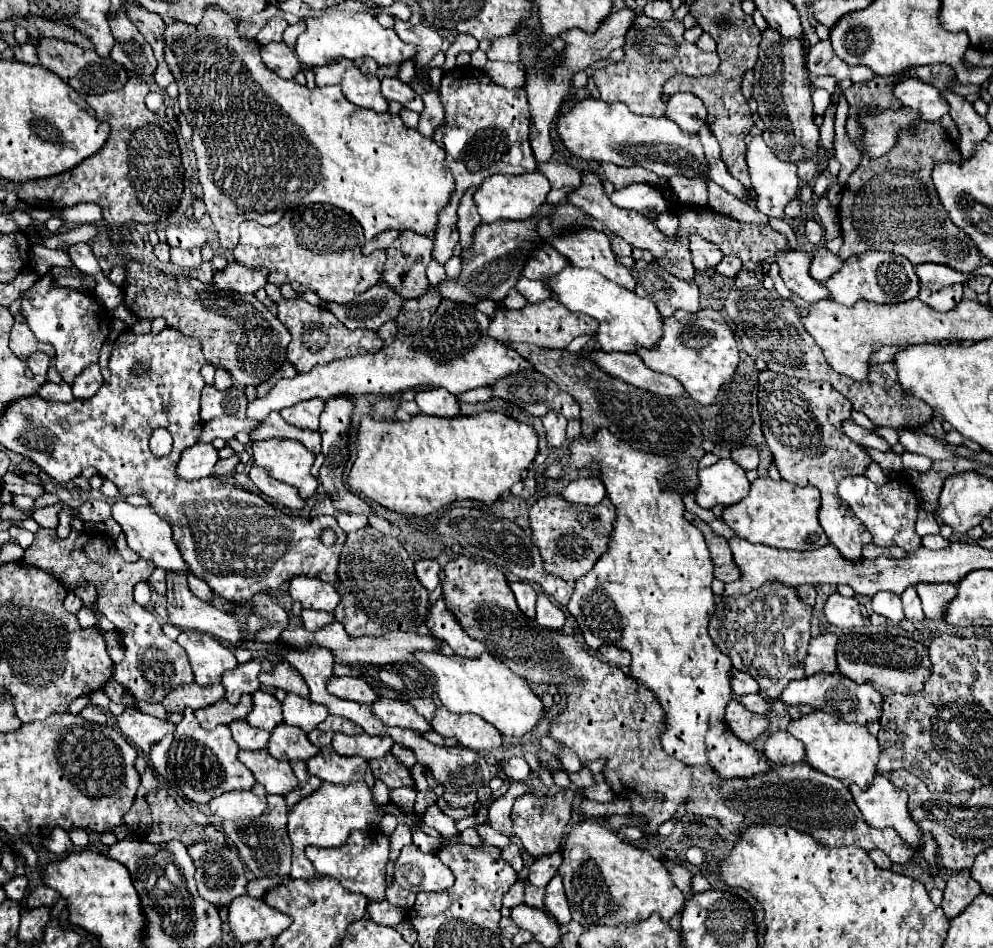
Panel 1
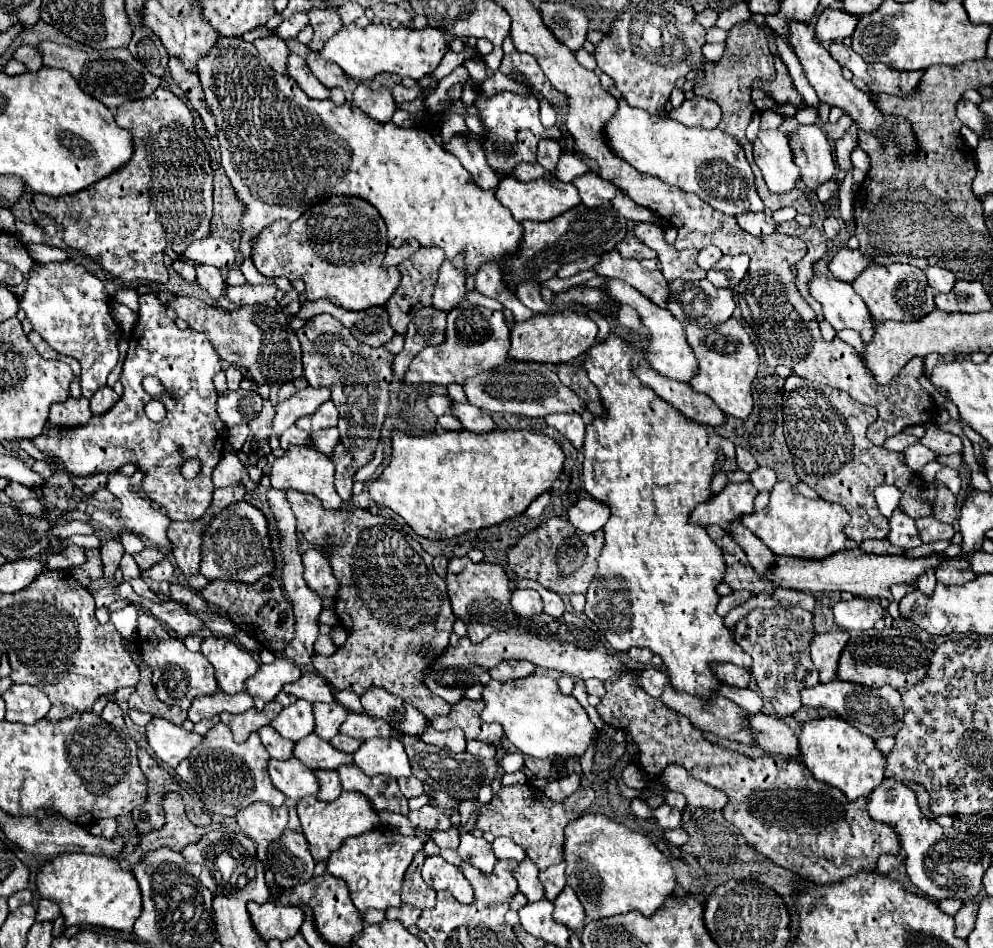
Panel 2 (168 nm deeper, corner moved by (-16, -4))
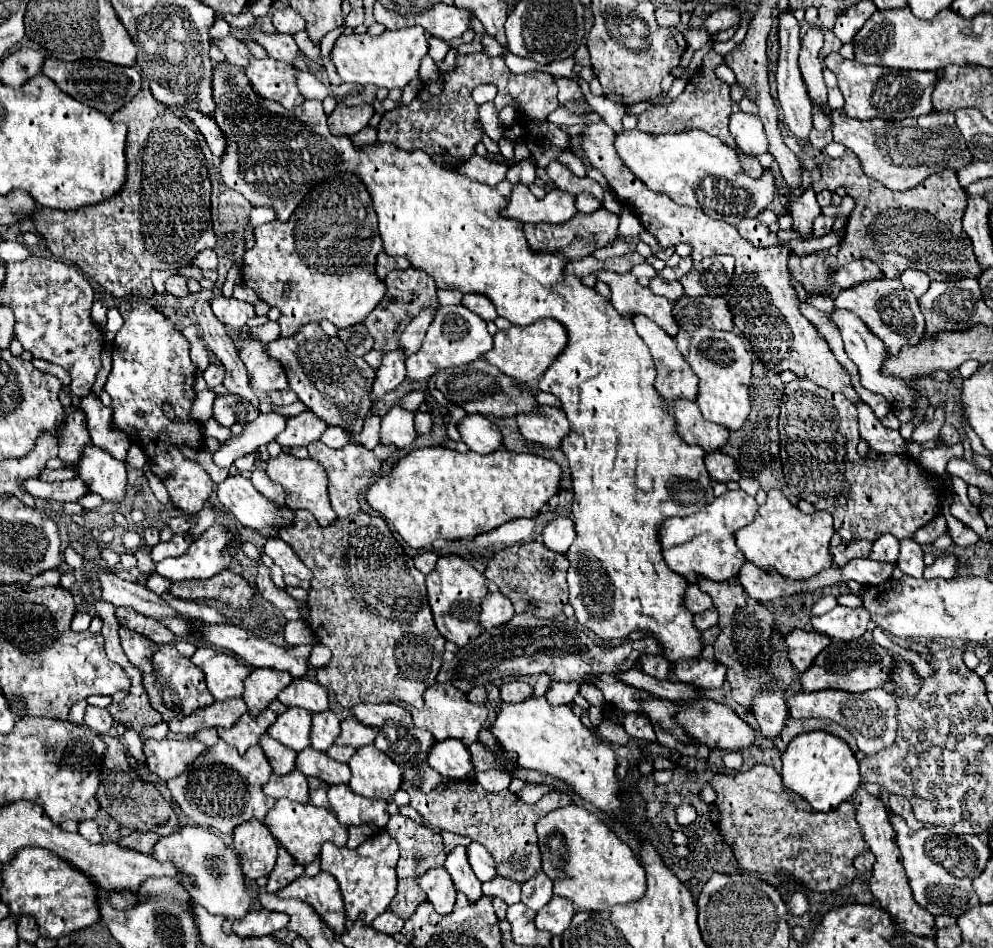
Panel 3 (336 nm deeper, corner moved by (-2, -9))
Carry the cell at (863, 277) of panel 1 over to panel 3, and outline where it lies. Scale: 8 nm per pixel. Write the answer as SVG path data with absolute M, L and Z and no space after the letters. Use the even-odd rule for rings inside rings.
M872 279L850 289L842 289L834 299L834 305L858 313L866 327L884 341L890 353L898 353L902 345L916 343L924 333L924 315L920 313L918 299L902 287L900 279Z

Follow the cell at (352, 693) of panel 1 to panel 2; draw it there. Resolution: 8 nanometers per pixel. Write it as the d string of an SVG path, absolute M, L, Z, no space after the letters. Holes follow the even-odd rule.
M370 688L360 702L370 718L384 718L392 730L408 736L420 736L428 728L428 720L412 704L396 698L384 688Z

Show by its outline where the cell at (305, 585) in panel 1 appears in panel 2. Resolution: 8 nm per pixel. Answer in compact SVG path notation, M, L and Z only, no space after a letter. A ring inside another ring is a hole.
M306 550L306 554L302 556L302 564L304 564L304 580L308 582L308 586L318 592L318 596L330 596L336 598L336 590L338 590L338 582L332 574L332 568L328 564L328 558L320 552L320 550Z

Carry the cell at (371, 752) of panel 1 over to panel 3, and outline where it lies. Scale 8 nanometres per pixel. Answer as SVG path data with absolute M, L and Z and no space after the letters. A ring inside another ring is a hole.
M374 745L358 749L348 765L352 771L348 785L362 797L378 797L390 801L402 785L402 769Z

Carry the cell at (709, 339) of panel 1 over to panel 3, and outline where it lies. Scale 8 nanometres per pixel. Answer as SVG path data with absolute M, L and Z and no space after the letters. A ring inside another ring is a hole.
M700 327L694 333L678 331L674 341L678 345L678 351L684 355L684 359L700 379L696 405L700 407L702 415L708 421L724 425L730 431L740 429L750 413L748 385L750 385L750 371L752 371L752 359L742 339L736 333Z

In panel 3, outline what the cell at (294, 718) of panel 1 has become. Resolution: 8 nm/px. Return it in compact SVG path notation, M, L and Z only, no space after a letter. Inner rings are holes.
M322 711L312 715L310 743L316 751L328 751L340 731L340 721L332 711Z

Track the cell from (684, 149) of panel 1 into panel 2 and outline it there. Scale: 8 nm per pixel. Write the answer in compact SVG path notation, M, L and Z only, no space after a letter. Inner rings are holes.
M622 100L618 112L606 124L606 136L614 154L630 166L660 178L670 186L678 186L684 192L700 196L700 200L708 202L722 214L738 216L764 210L764 202L756 192L754 174L742 146L720 128L688 128L676 120L656 118L640 108L630 108Z

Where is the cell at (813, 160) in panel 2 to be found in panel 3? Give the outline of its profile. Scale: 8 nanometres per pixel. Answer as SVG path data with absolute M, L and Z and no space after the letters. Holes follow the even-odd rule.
M812 187L800 189L802 193L790 201L790 215L794 219L794 229L802 235L810 235L814 219L820 215L820 205Z

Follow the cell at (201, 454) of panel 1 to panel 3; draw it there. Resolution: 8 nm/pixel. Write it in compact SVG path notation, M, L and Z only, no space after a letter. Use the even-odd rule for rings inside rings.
M244 475L224 479L216 487L216 497L230 513L234 513L234 517L242 525L252 529L280 529L292 521L292 509L276 509L274 503L262 499L262 495L254 489L252 481Z

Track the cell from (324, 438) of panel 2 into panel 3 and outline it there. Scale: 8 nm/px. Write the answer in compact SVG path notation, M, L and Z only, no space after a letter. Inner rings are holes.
M328 427L326 433L320 437L320 441L326 443L328 447L338 449L338 447L344 447L346 443L350 443L352 439L350 439L350 435L346 435L340 427Z

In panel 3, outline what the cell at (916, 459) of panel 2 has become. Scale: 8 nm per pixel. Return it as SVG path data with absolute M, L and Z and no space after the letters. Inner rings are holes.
M948 445L948 447L934 447L934 449L924 449L918 457L918 465L932 475L944 475L946 463L952 457L960 457L962 455L962 445Z

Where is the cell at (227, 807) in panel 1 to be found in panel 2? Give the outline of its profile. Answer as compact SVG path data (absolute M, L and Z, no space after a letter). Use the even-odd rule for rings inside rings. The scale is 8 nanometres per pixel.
M256 802L236 816L238 826L242 832L256 842L256 850L260 860L266 864L266 848L272 842L278 842L284 834L284 828L288 824L288 810L286 806L272 808L264 802Z

